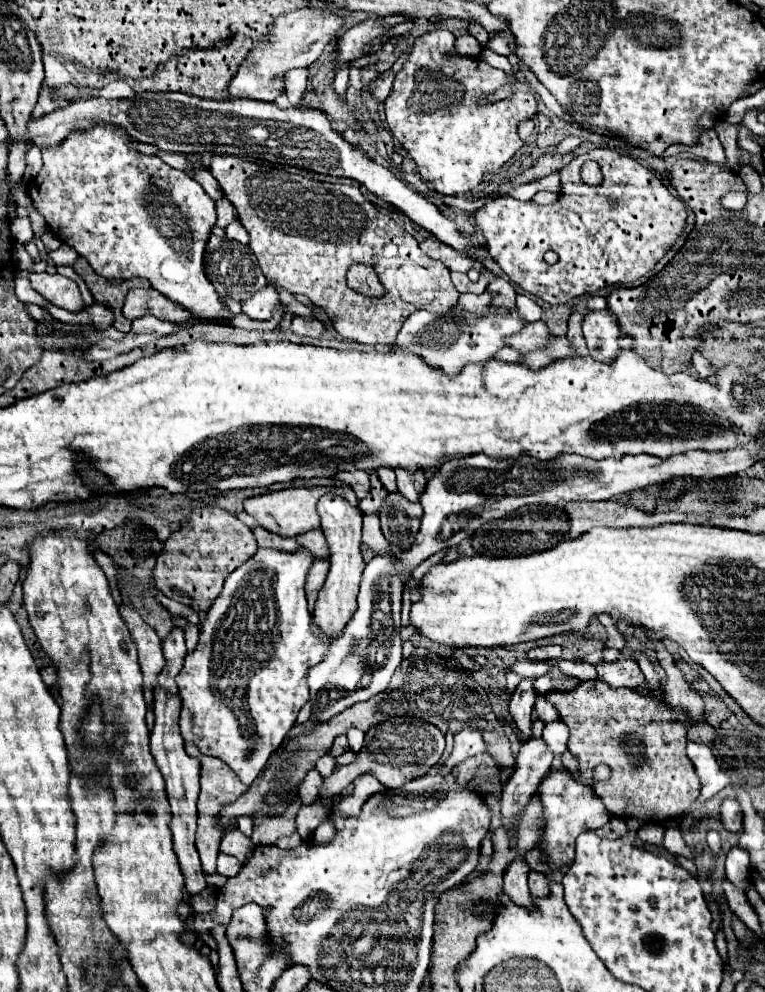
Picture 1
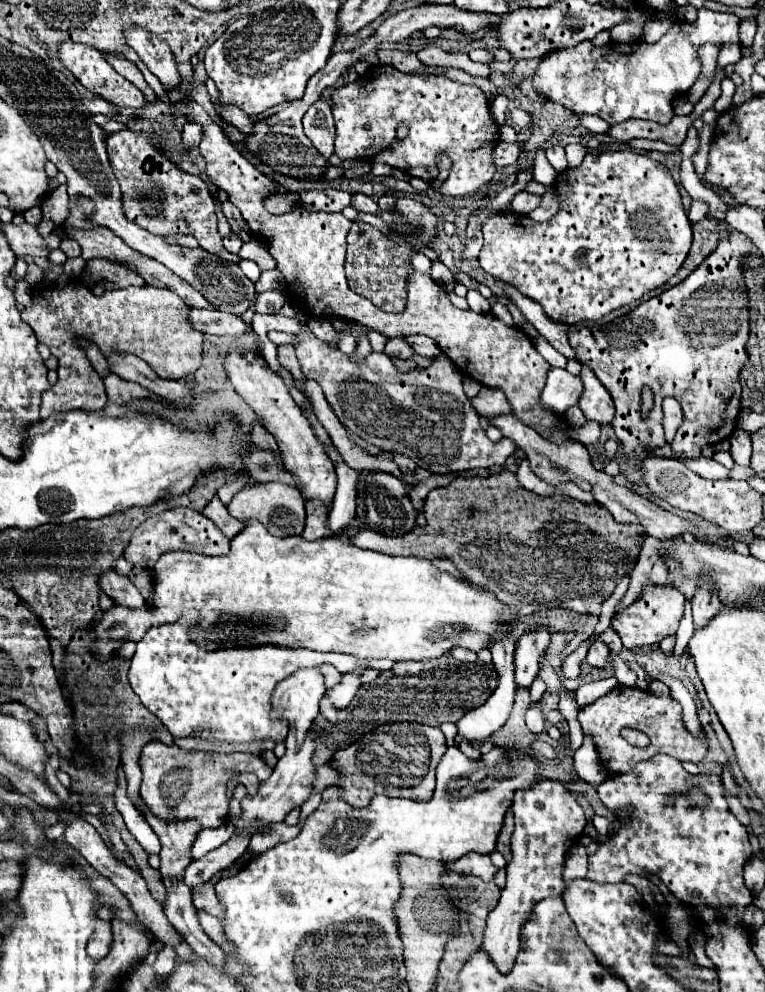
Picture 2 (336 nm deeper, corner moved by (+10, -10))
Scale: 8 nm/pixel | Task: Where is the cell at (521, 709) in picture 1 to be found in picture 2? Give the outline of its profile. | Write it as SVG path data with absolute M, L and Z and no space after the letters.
M539 782L539 786L519 790L515 794L511 810L515 814L515 832L511 836L513 860L505 868L507 886L505 890L501 890L499 904L487 916L481 944L481 950L485 950L487 958L497 966L501 974L509 974L515 964L515 958L519 954L519 934L525 916L539 900L563 894L565 882L561 878L561 872L567 852L573 844L579 842L587 824L583 808L559 782Z

